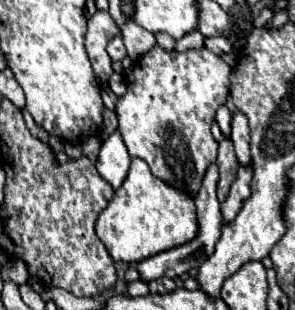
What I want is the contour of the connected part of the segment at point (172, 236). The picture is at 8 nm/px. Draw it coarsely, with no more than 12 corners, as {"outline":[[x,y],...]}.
{"outline":[[133,159],[95,233],[129,265],[197,235],[195,203]]}

